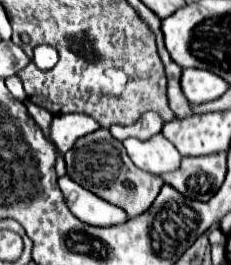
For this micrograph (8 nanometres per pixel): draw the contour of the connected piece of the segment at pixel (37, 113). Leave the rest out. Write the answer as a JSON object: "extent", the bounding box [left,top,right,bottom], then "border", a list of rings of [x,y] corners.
{"extent":[26,100,52,140],"border":[[[26,100],[26,106],[28,106],[28,112],[30,112],[30,116],[36,120],[36,124],[42,128],[44,136],[50,140],[48,137],[50,131],[48,129],[48,122],[52,120],[52,114],[48,112],[48,110],[44,110],[44,108],[40,108],[40,106],[36,106],[36,104],[32,104],[30,100]]]}

